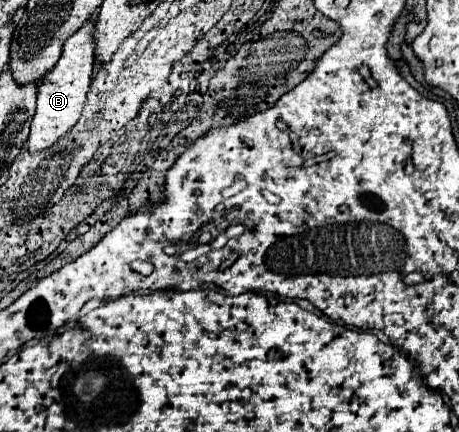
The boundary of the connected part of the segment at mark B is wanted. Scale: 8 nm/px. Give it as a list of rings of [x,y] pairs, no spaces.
[[[91,19],[63,45],[63,53],[57,65],[49,71],[47,79],[39,85],[37,91],[37,111],[31,121],[31,133],[27,141],[27,151],[37,153],[53,147],[71,127],[79,121],[81,111],[85,107],[85,95],[89,91],[91,75],[93,75],[93,51],[91,51]]]

